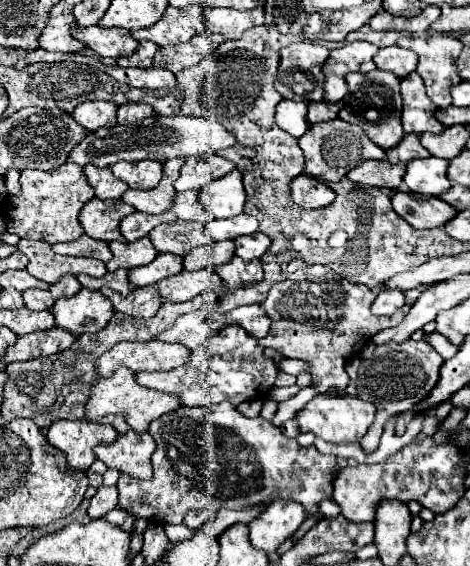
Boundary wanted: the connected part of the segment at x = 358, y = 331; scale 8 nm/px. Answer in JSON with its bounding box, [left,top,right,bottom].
[260,265,405,393]

